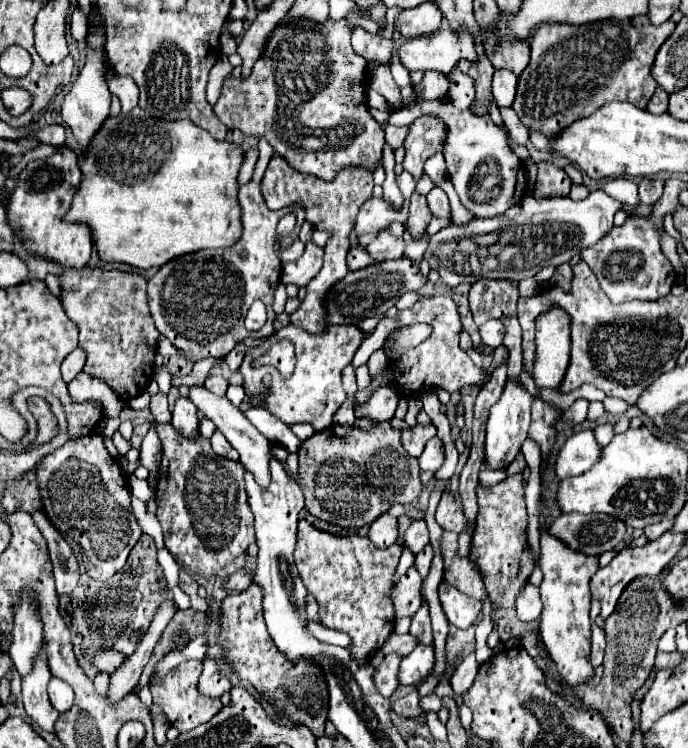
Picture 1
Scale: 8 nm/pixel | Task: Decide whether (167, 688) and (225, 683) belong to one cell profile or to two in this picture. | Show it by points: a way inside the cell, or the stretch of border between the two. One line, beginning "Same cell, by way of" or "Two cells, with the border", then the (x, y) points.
Two cells, with the border (202, 661), (203, 671), (201, 677), (199, 678), (198, 693), (204, 694), (206, 697), (220, 698)

